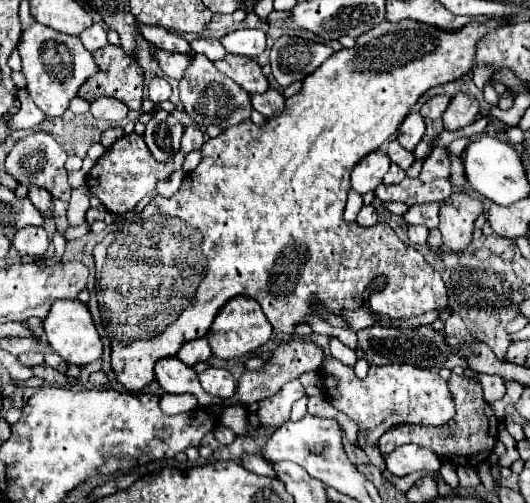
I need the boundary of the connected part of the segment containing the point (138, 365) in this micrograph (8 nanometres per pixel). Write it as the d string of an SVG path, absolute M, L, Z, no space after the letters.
M495 17L487 23L469 23L461 33L445 33L417 21L379 23L369 33L357 37L355 47L337 51L309 75L301 91L285 101L281 115L267 119L263 125L245 121L207 139L201 147L203 159L199 167L183 179L179 191L169 199L155 195L141 211L141 219L149 219L149 215L171 215L181 219L181 223L189 223L189 227L197 227L197 231L201 231L201 251L205 253L205 275L201 275L201 283L197 283L189 307L177 315L177 323L169 323L157 339L149 339L149 343L145 343L145 339L133 339L129 347L125 347L125 343L111 343L111 363L117 381L129 391L143 389L155 379L155 361L177 355L185 341L205 337L217 311L237 295L253 297L263 307L275 331L293 333L293 325L313 313L309 307L313 297L339 315L343 307L361 307L363 291L377 275L413 283L413 279L417 279L413 263L417 263L419 255L415 247L405 245L387 223L361 227L359 223L347 223L343 219L343 207L351 187L349 173L361 157L379 149L383 141L395 135L409 109L427 89L469 73L477 39L505 21L507 17Z

